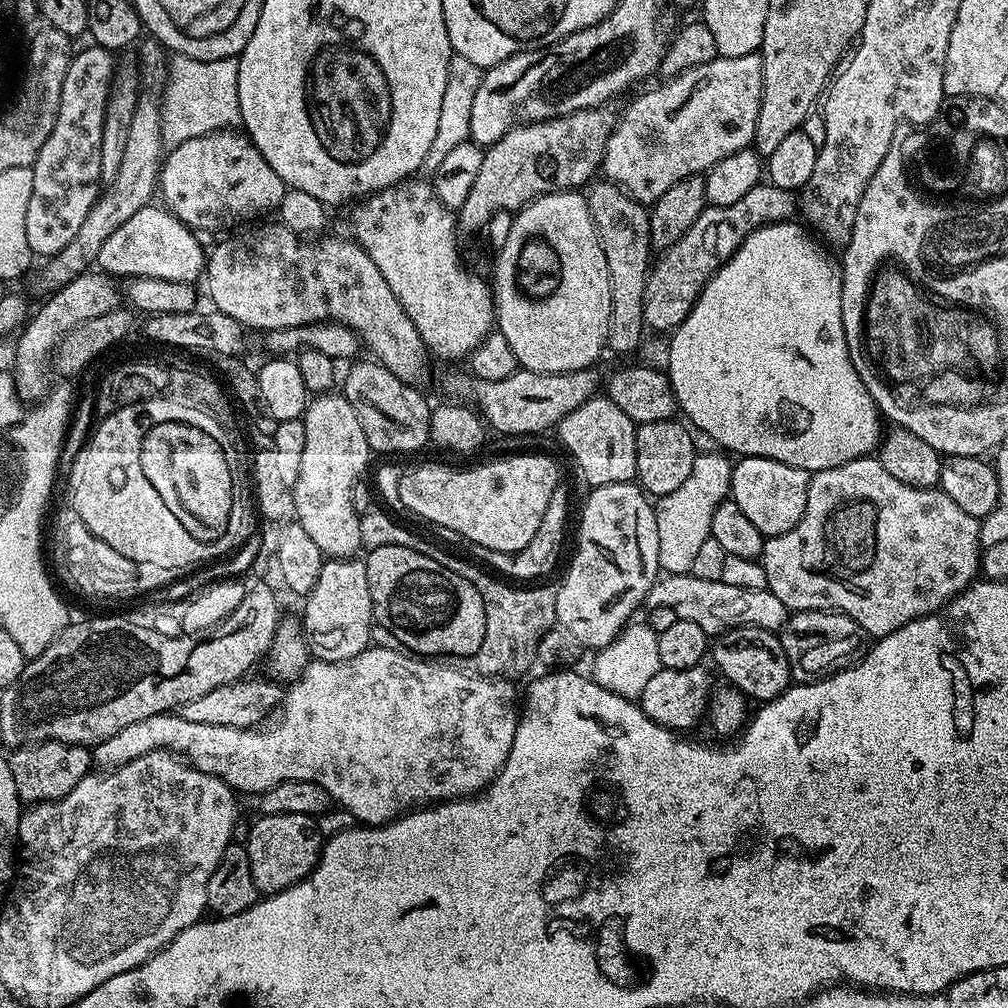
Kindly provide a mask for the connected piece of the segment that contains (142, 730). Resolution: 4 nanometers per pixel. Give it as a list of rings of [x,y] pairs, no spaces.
[[[369,646],[362,654],[342,662],[313,659],[303,674],[291,681],[278,705],[278,715],[263,726],[210,726],[206,722],[186,722],[178,714],[163,712],[125,726],[118,734],[95,745],[91,749],[95,767],[121,768],[126,762],[134,762],[134,758],[142,758],[142,754],[166,751],[176,753],[206,774],[217,776],[234,790],[245,788],[253,794],[287,780],[305,780],[322,786],[329,801],[337,800],[343,811],[354,814],[364,826],[389,824],[417,806],[459,800],[485,791],[510,754],[518,723],[517,713],[508,709],[503,690],[495,688],[492,685],[495,683],[473,678],[467,671],[435,668],[432,665],[435,663],[407,651],[376,647]]]

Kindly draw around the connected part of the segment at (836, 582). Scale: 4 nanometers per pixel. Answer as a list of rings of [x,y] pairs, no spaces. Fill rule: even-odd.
[[[863,456],[857,460],[846,462],[842,466],[834,466],[830,470],[811,473],[808,482],[808,507],[802,514],[798,526],[786,534],[769,536],[764,541],[764,555],[762,563],[766,570],[767,589],[778,598],[792,612],[822,612],[831,610],[833,612],[844,612],[865,634],[872,638],[879,638],[906,626],[911,620],[917,620],[928,616],[932,612],[939,612],[949,600],[953,600],[958,593],[963,592],[969,584],[977,579],[980,572],[980,554],[982,547],[979,540],[979,528],[981,521],[977,517],[966,514],[944,492],[936,488],[915,488],[906,486],[906,482],[898,482],[889,472],[880,465],[879,459],[872,456]]]

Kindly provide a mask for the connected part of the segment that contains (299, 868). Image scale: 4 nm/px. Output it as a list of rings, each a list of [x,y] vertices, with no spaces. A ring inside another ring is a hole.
[[[279,812],[273,816],[261,815],[260,821],[248,832],[246,847],[250,858],[250,874],[254,874],[257,893],[281,892],[304,880],[320,859],[322,837],[320,825],[306,814]]]

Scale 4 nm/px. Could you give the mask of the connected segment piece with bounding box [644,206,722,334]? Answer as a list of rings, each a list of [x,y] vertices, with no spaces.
[[[709,206],[669,248],[655,257],[648,270],[648,281],[644,291],[644,323],[656,332],[671,333],[690,314],[694,302],[700,296],[706,282],[722,263],[722,256],[716,253],[717,209]]]

